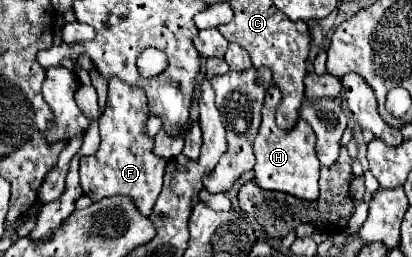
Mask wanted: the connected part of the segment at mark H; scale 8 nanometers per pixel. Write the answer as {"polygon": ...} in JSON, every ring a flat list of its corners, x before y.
{"polygon":[[271,85,265,103,263,103,263,121,259,127,259,133,253,143,253,151,257,157,255,163,255,183,261,189,269,191,283,191,295,197,301,197,305,201,315,201,319,197,319,161,315,155,315,141,317,137,313,135,313,129,307,121,297,121,291,131,283,131,275,123,275,111,277,105,281,103,281,91]]}

